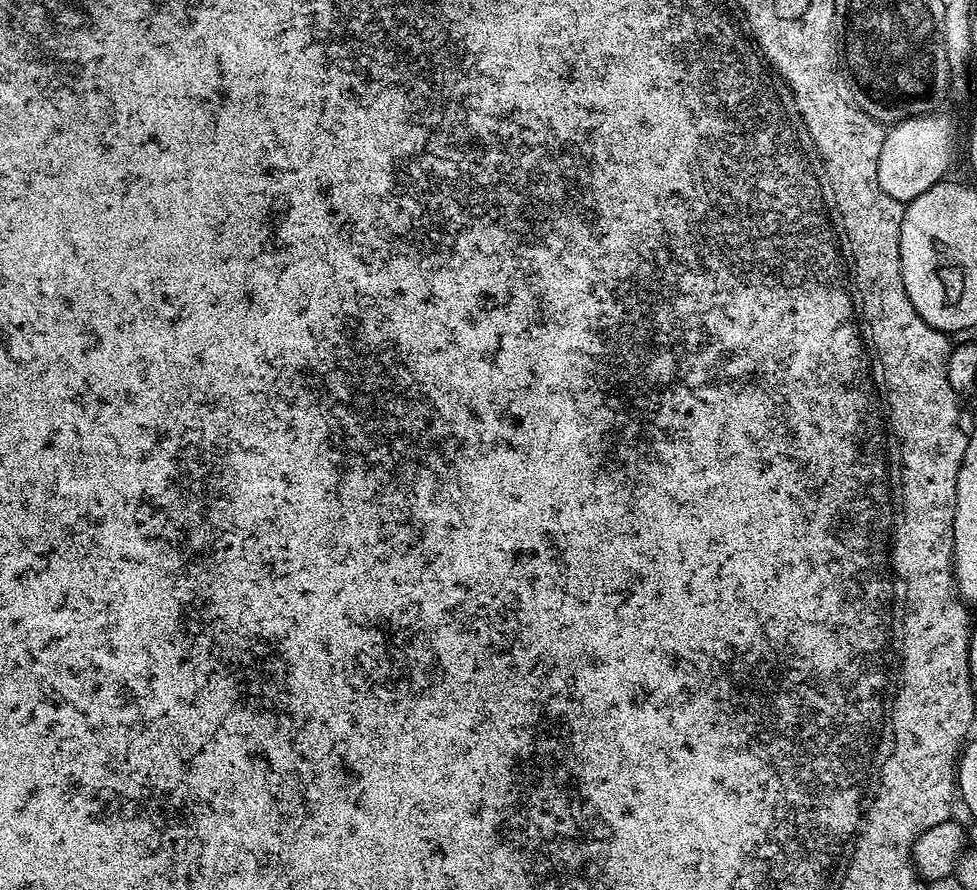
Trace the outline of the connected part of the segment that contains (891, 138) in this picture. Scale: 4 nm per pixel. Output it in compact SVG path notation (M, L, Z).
M933 110L923 116L908 116L885 131L882 154L878 154L878 186L890 198L907 202L924 194L945 179L956 160L956 124L945 110Z

